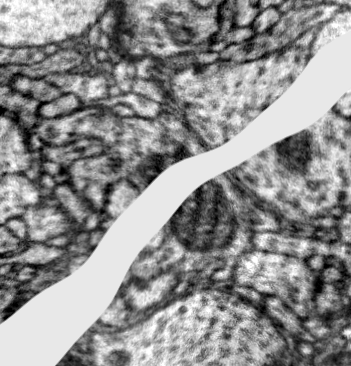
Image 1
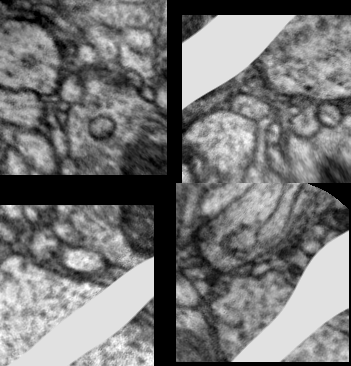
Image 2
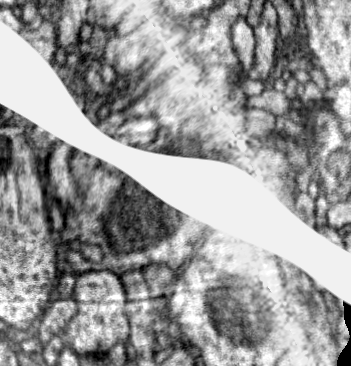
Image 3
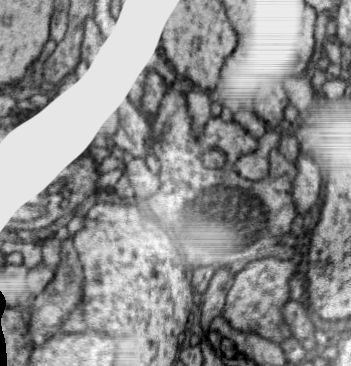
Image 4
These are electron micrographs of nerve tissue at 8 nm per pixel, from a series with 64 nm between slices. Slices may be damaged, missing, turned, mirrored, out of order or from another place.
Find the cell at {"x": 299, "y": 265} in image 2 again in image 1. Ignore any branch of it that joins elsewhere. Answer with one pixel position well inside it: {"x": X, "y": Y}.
{"x": 233, "y": 36}

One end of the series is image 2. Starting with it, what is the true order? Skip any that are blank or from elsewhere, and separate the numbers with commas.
2, 4, 1, 3

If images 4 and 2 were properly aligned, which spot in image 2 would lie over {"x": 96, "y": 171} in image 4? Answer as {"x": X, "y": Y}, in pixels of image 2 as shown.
{"x": 205, "y": 257}

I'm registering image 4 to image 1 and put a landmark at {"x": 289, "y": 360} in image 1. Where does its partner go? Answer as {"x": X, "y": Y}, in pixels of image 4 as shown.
{"x": 338, "y": 328}

